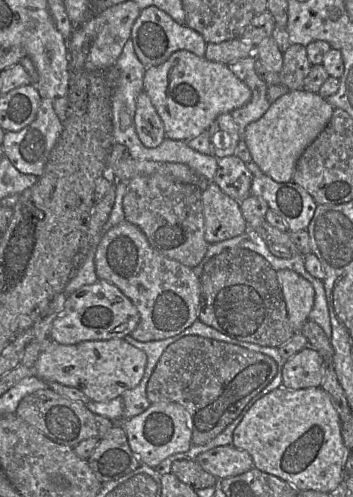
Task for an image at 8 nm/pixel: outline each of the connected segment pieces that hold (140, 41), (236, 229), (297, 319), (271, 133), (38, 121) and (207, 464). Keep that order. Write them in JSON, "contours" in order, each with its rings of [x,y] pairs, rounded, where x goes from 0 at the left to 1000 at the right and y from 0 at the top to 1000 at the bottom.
{"contours":[[[[422,12],[399,20],[374,54],[371,76],[385,111],[414,135],[450,133],[504,101],[530,101],[564,115],[581,115],[586,85],[550,58],[493,42],[467,22]]],[[[609,366],[581,368],[572,408],[578,475],[592,491],[663,479],[700,465],[680,408],[637,390]]],[[[788,543],[782,551],[810,610],[819,648],[836,668],[850,668],[887,620],[890,579],[875,565],[827,543]]],[[[827,181],[768,207],[754,227],[708,247],[691,284],[739,344],[785,366],[822,366],[844,320],[932,247],[943,217],[901,187]]],[[[119,197],[99,239],[57,264],[14,264],[3,294],[14,314],[54,346],[110,356],[176,260],[178,247],[156,227],[144,201]]],[[[660,895],[609,899],[561,915],[555,928],[618,966],[680,956],[720,940],[711,915]]]]}

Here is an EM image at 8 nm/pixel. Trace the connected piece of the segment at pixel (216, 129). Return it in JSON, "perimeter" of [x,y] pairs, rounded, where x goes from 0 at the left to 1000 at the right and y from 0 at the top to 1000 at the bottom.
{"perimeter":[[[654,227],[623,229],[589,260],[598,306],[618,320],[666,308],[677,288],[674,252]]]}

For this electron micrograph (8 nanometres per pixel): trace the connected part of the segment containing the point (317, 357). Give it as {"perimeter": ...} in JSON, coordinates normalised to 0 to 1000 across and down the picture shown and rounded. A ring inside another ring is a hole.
{"perimeter":[[[867,696],[807,728],[799,740],[799,777],[813,783],[909,777],[924,730],[898,704]]]}

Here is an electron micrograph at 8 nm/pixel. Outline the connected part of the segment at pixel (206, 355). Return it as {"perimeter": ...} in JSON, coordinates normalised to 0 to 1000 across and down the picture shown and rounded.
{"perimeter":[[[535,674],[513,678],[465,704],[416,771],[414,795],[428,813],[493,809],[518,817],[535,835],[544,895],[575,895],[635,867],[703,809],[773,765],[785,746],[785,730],[759,714],[674,694]]]}

